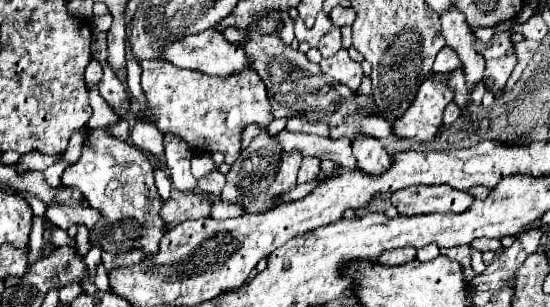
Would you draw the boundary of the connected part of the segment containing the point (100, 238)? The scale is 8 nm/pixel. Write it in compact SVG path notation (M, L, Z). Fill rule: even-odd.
M93 129L89 145L79 161L63 171L61 181L63 185L75 185L87 203L101 213L101 219L89 231L91 247L101 247L115 255L139 249L143 259L153 259L159 253L159 241L167 233L167 223L161 217L165 199L157 193L149 157L139 153L137 147L111 137L105 129Z

